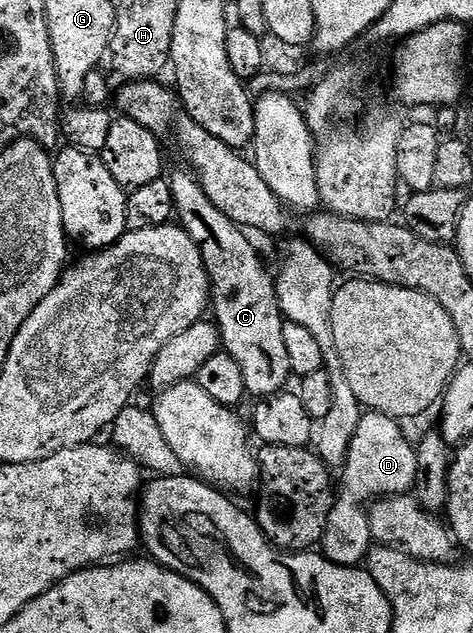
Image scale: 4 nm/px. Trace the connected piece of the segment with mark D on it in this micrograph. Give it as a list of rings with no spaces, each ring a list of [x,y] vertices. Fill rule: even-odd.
[[[377,413],[363,414],[360,425],[356,425],[356,437],[352,437],[352,445],[348,449],[346,466],[341,468],[342,491],[337,492],[332,509],[328,513],[326,528],[322,534],[320,544],[321,554],[326,556],[341,567],[357,567],[365,564],[366,554],[370,552],[372,540],[370,537],[370,516],[367,504],[375,497],[387,495],[405,495],[413,488],[416,481],[416,447],[413,442],[406,440],[406,435],[401,431],[399,420],[390,419],[386,415]]]

